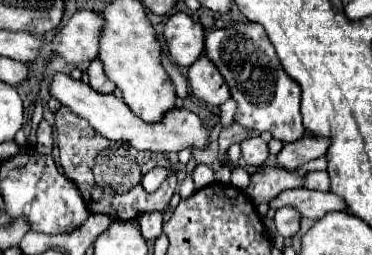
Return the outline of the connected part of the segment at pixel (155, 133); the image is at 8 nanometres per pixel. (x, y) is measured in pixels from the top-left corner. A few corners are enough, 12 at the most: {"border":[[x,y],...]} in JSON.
{"border":[[54,74],[50,94],[98,134],[136,150],[210,144],[198,114],[138,118],[122,98]]}

